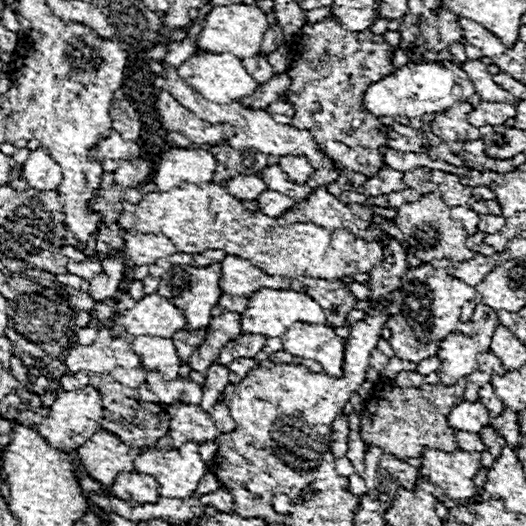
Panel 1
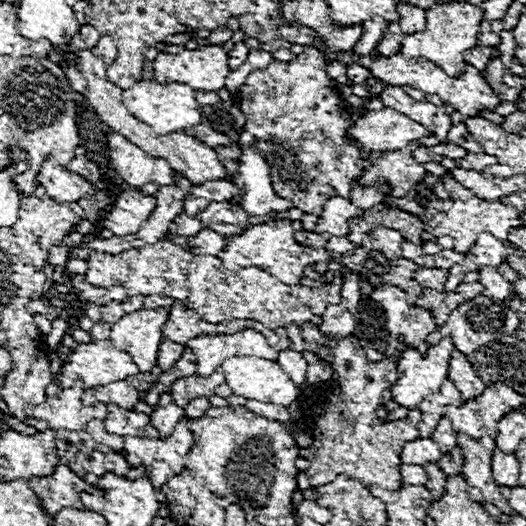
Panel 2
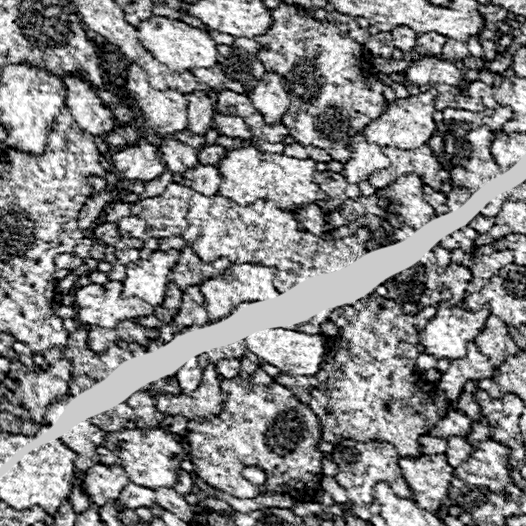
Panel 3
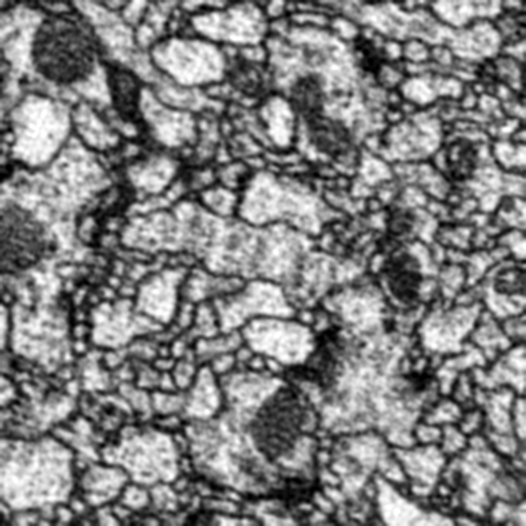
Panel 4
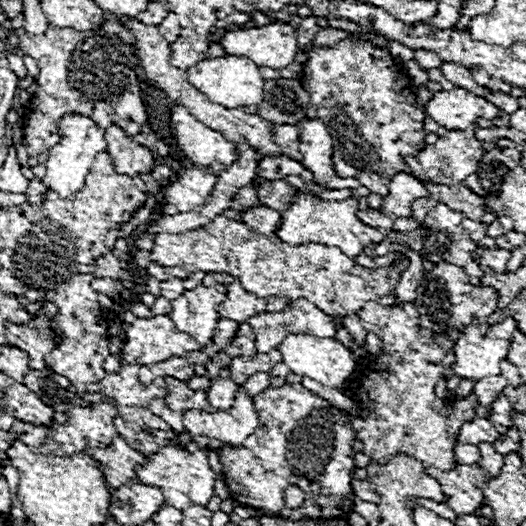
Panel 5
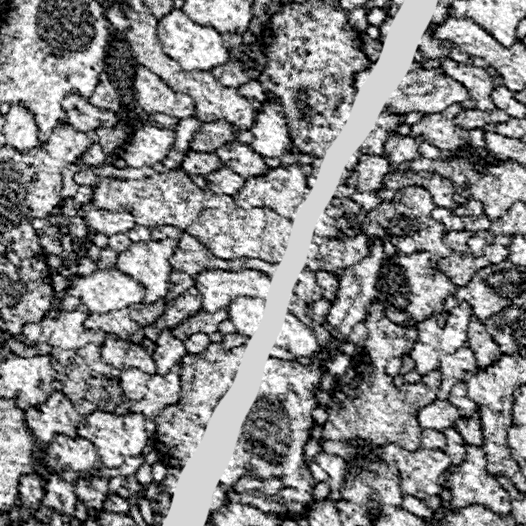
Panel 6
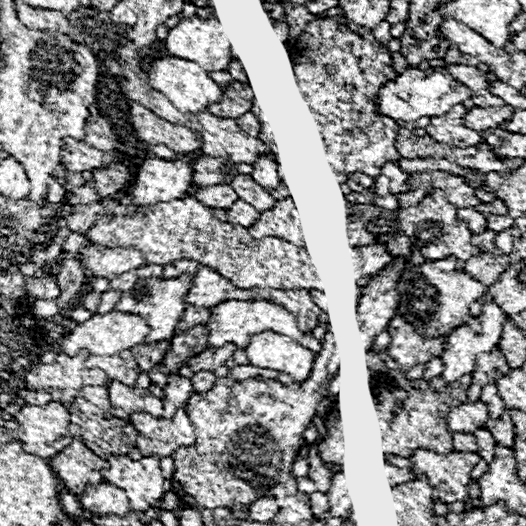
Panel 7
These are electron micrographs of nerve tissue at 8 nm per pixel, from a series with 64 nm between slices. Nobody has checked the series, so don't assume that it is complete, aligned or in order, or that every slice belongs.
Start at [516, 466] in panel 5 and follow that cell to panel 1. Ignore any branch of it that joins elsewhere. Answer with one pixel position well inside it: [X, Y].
[506, 480]

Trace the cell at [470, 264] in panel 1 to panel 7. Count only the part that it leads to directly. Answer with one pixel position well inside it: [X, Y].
[486, 269]

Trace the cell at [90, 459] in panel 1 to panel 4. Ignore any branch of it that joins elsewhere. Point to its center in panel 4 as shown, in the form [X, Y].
[82, 435]

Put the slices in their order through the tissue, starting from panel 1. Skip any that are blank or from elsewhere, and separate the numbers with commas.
1, 7, 6, 2, 5, 4, 3

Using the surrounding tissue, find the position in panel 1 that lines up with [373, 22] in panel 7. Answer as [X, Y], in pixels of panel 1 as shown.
[375, 18]

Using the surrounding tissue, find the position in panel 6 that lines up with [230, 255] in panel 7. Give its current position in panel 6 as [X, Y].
[214, 225]

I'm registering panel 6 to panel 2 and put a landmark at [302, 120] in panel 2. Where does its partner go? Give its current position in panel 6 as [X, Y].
[322, 62]

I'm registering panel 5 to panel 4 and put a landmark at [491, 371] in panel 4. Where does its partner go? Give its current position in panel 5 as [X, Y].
[525, 388]

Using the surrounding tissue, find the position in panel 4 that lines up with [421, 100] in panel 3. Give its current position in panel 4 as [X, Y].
[428, 111]

